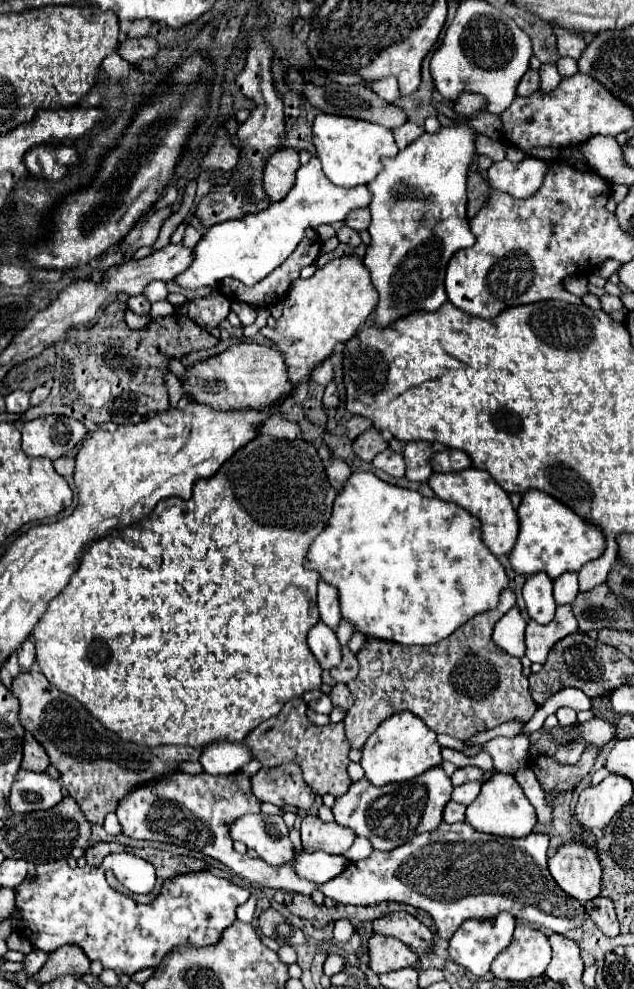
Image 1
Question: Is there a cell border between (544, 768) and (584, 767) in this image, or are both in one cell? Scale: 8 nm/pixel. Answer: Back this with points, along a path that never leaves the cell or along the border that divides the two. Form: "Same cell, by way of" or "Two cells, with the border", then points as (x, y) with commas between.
Same cell, by way of (547, 770)

